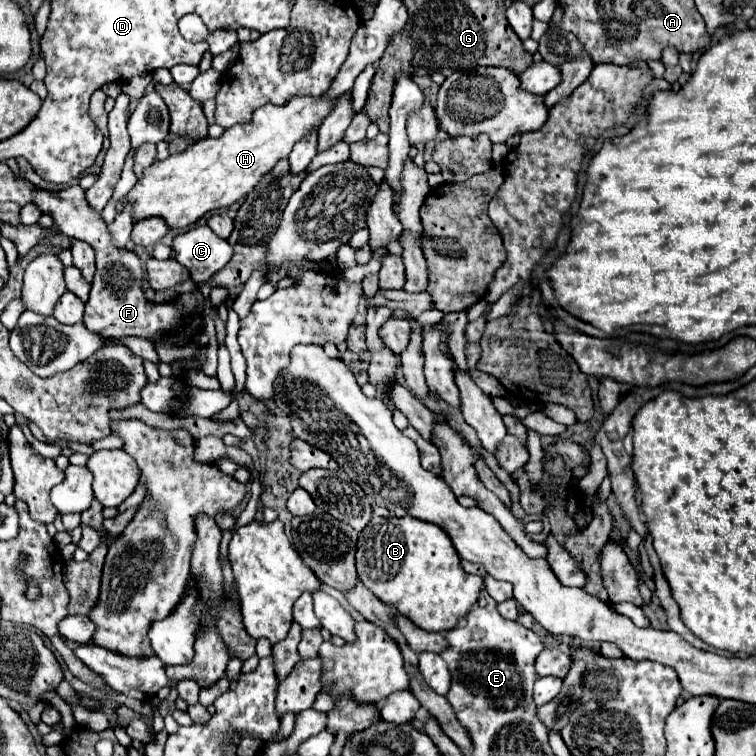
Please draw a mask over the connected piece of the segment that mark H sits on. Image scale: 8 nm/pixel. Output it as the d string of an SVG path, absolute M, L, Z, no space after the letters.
M324 94L318 98L296 96L290 102L286 102L284 106L266 104L262 108L254 110L252 122L236 124L236 126L224 130L224 134L220 138L198 140L188 150L168 156L162 162L154 162L150 168L144 170L144 176L136 182L136 186L124 198L134 204L132 216L138 220L144 220L150 216L162 216L172 230L180 230L180 228L192 226L200 216L204 216L210 210L220 210L220 208L232 206L234 202L246 198L260 184L260 178L264 178L278 164L278 160L288 158L292 152L292 146L300 138L304 138L304 134L310 134L312 130L320 128L320 124L324 122L324 116L328 116L336 108L338 100L340 98L328 98Z

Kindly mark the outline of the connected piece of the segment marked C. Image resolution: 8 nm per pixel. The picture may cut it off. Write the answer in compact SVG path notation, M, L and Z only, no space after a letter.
M196 226L196 228L190 228L188 232L182 232L182 234L178 234L176 238L174 238L174 244L172 244L172 248L174 248L174 258L182 264L182 266L186 266L188 270L190 270L190 278L200 286L200 292L204 294L204 298L206 298L206 304L204 304L204 314L208 314L208 316L212 316L214 320L216 320L216 332L218 332L218 340L224 344L224 340L226 340L226 330L224 330L224 324L220 322L220 318L218 318L218 314L214 312L214 310L210 310L210 302L208 302L208 294L210 294L210 286L208 286L208 278L212 276L212 274L216 274L216 270L220 270L224 264L228 264L228 258L232 256L232 246L228 244L228 240L224 240L224 238L218 238L208 226Z

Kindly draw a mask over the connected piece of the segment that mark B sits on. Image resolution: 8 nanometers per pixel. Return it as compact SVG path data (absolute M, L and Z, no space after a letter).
M372 516L368 526L360 532L358 550L356 550L356 568L362 584L376 596L380 602L396 608L402 616L412 620L426 632L446 632L456 628L458 620L468 614L472 604L476 604L484 582L480 576L466 574L460 566L460 558L448 540L448 534L430 522L420 522L410 516Z

